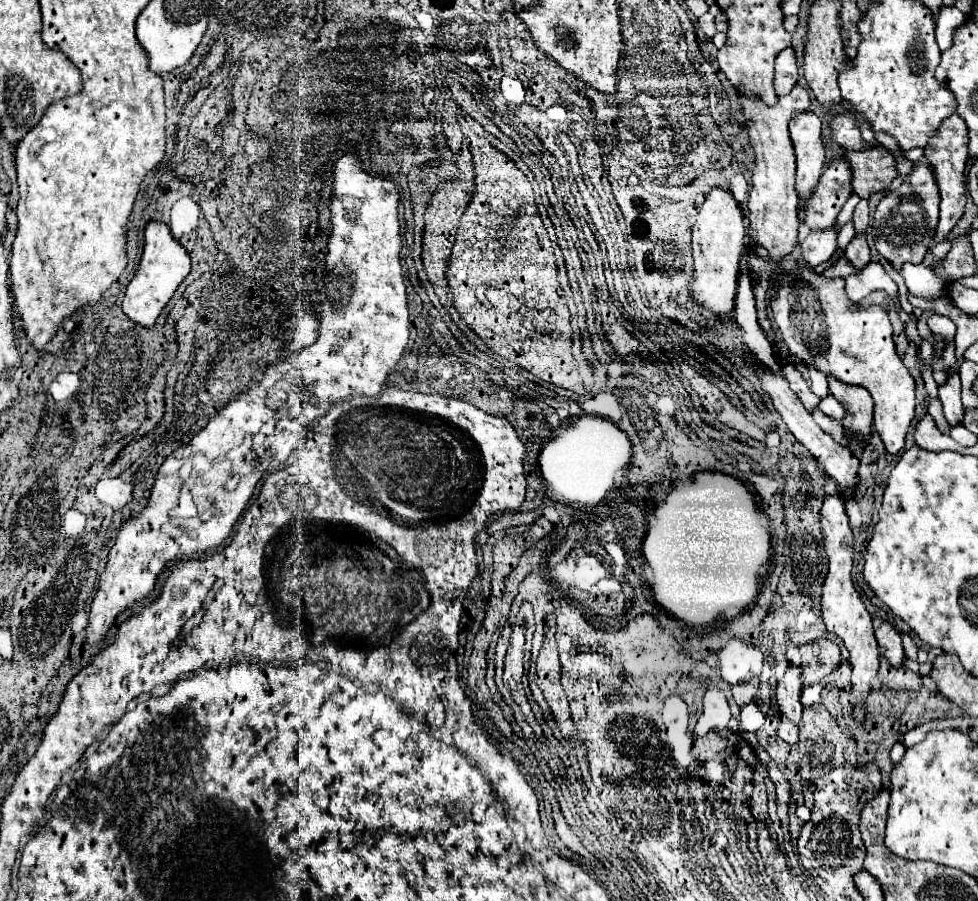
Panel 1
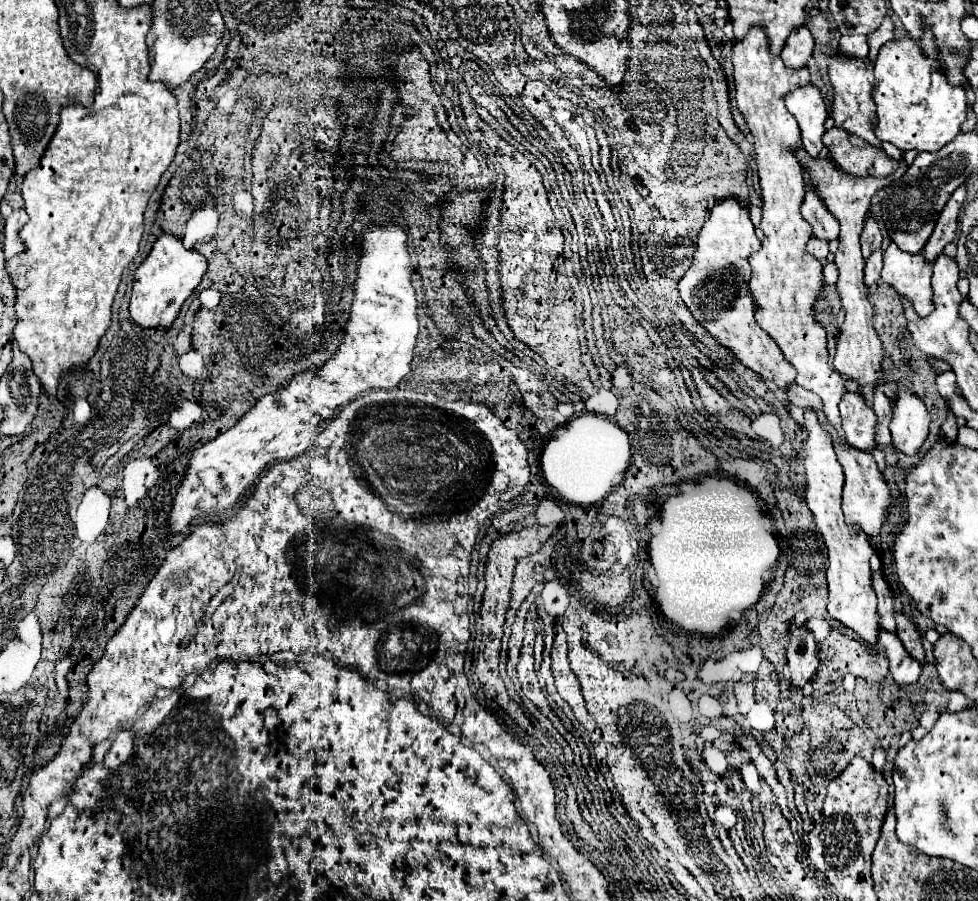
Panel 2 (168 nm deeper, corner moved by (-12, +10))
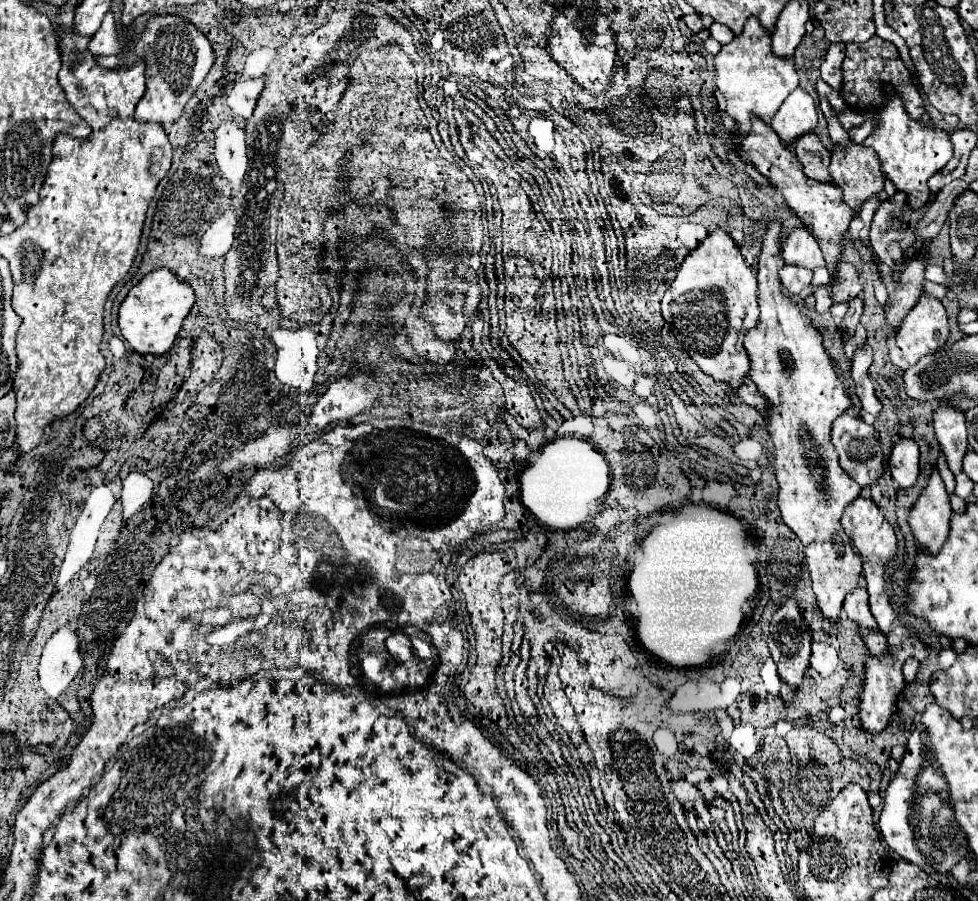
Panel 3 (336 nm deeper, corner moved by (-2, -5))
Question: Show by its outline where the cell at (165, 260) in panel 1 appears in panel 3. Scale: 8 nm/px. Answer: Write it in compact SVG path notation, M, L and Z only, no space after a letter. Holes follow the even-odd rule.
M168 267L154 269L148 275L144 275L122 301L118 313L120 331L134 351L142 355L162 355L172 347L182 327L182 321L190 313L194 301L194 289L186 281L180 281L174 271L170 271Z

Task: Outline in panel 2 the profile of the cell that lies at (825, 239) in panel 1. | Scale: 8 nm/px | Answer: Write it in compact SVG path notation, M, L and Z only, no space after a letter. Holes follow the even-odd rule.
M810 238L808 244L806 244L806 252L812 254L816 260L826 260L826 256L828 256L828 242Z

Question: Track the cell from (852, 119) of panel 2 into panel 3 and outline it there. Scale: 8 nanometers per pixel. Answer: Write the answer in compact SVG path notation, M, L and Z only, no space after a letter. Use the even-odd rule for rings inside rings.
M848 141L846 147L834 145L830 153L830 175L834 185L842 187L844 199L852 209L858 211L872 193L884 189L886 179L870 147Z

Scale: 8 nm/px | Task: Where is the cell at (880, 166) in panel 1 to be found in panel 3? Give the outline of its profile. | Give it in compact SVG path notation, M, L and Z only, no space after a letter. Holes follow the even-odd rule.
M814 133L802 135L794 145L792 151L798 155L800 163L804 165L804 173L810 179L830 183L832 175L828 173L828 163L830 161L830 151L820 143L820 139Z

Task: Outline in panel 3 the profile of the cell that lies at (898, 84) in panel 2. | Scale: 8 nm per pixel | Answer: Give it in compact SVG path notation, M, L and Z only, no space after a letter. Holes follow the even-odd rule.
M882 83L880 91L882 91L884 105L866 107L864 111L860 111L864 119L876 123L872 135L864 141L864 145L876 151L882 165L882 173L896 185L896 189L908 193L908 201L914 207L920 207L928 201L926 181L938 169L942 169L954 155L950 133L948 129L936 125L934 121L930 121L930 125L924 127L922 119L908 117L908 111L904 109L904 101L900 99L898 91L892 89L890 83Z

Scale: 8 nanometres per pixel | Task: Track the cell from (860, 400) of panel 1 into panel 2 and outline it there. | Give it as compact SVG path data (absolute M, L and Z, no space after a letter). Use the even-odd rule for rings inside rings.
M794 150L798 162L802 164L802 168L808 172L810 176L810 184L814 188L814 192L818 192L818 198L824 202L824 206L834 214L834 218L840 222L840 246L838 252L834 254L834 264L838 266L838 282L836 282L836 290L844 308L844 322L840 326L840 338L838 338L838 346L836 346L836 370L840 374L850 376L850 380L858 382L860 386L876 386L882 370L882 358L884 358L884 350L880 344L880 338L872 326L872 306L868 302L868 288L864 284L864 258L860 254L860 232L864 228L864 220L866 214L870 210L870 200L872 196L886 188L892 178L874 178L874 176L852 176L842 172L840 168L836 168L828 158L812 158L806 150Z

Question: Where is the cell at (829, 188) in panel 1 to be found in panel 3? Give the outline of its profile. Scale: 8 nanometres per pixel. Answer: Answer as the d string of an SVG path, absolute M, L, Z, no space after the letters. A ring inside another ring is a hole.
M798 225L792 229L792 233L788 235L784 247L782 247L782 255L784 261L788 265L800 265L806 269L816 269L816 267L824 267L824 255L816 243L816 239L812 237L812 233Z

